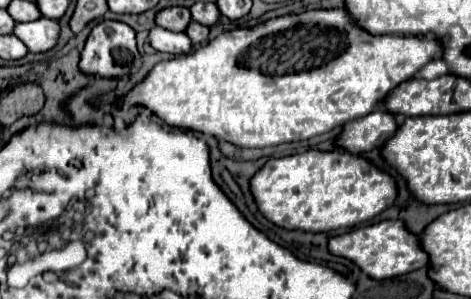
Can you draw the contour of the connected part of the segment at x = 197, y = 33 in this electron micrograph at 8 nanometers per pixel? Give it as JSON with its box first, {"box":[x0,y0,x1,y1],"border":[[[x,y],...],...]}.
{"box":[186,22,208,46],"border":[[[190,22],[188,28],[186,28],[186,34],[188,34],[188,38],[192,40],[194,46],[200,46],[208,40],[208,26],[202,26],[198,22]]]}

